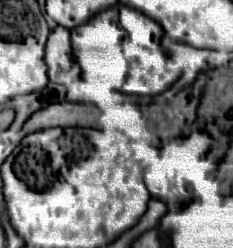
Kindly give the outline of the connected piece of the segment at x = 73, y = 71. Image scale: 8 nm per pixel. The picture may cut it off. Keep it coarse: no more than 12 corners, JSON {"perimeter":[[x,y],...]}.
{"perimeter":[[51,30],[45,46],[47,76],[71,84],[79,66],[71,54],[69,30]]}

